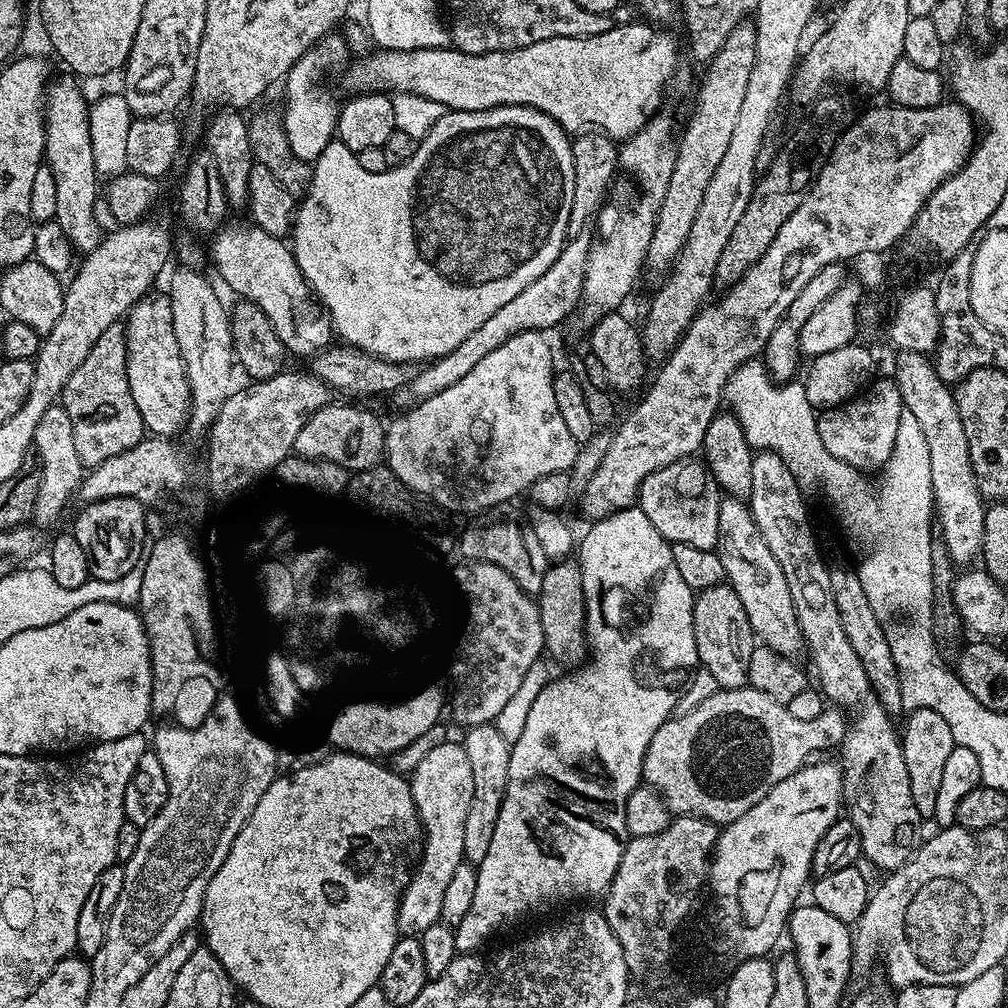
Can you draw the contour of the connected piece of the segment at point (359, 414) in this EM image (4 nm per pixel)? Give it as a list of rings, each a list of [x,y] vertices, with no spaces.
[[[335,402],[326,405],[306,421],[299,431],[295,451],[301,456],[309,456],[311,460],[330,460],[338,462],[343,468],[351,470],[353,473],[360,472],[364,468],[375,468],[381,463],[384,456],[384,434],[386,431],[385,421],[380,421],[372,412],[367,412],[364,408],[355,408],[352,404],[342,404]]]

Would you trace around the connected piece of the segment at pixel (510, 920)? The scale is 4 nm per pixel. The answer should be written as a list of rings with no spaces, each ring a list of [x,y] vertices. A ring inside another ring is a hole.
[[[619,508],[617,512],[611,512],[609,516],[603,516],[591,525],[592,529],[578,544],[578,563],[582,574],[582,588],[585,591],[585,626],[587,635],[588,651],[590,659],[583,666],[569,671],[569,676],[558,675],[549,680],[540,696],[534,701],[527,717],[526,728],[518,741],[512,744],[510,754],[510,774],[506,782],[506,794],[502,800],[502,810],[498,816],[498,826],[494,826],[494,838],[490,842],[490,850],[486,850],[486,858],[476,868],[478,886],[474,890],[474,903],[470,906],[466,918],[456,930],[456,951],[460,954],[472,954],[487,942],[491,936],[499,934],[503,928],[512,928],[519,920],[548,908],[551,904],[560,904],[563,900],[592,900],[603,897],[608,891],[610,882],[618,870],[618,862],[622,862],[624,846],[629,839],[628,827],[626,826],[626,798],[634,794],[634,790],[641,787],[644,775],[644,759],[646,750],[650,746],[650,740],[658,730],[670,719],[676,711],[676,703],[680,695],[688,687],[690,680],[686,675],[672,676],[683,668],[695,669],[698,664],[698,646],[694,642],[694,614],[692,602],[694,593],[690,586],[682,578],[677,563],[674,562],[672,545],[658,530],[654,530],[654,522],[646,518],[646,514],[639,508]]]

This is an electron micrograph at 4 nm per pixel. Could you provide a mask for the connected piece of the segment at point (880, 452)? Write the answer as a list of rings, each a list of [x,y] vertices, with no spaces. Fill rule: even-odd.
[[[876,378],[859,395],[836,408],[825,408],[817,415],[818,438],[822,438],[822,446],[826,446],[834,458],[861,470],[880,470],[894,450],[894,442],[898,438],[898,422],[902,422],[905,410],[904,399],[895,379]]]

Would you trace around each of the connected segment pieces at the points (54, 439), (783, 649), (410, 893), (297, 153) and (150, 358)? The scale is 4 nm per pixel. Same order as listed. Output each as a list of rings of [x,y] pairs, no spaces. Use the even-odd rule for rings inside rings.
[[[55,402],[42,415],[37,429],[34,430],[32,443],[34,452],[40,455],[40,464],[38,463],[40,485],[38,498],[34,498],[32,520],[37,525],[52,524],[63,514],[64,507],[71,502],[72,496],[74,500],[86,471],[78,458],[78,450],[74,450],[74,426],[70,426],[70,414],[66,414],[63,403]]]
[[[725,495],[720,502],[719,518],[718,518],[718,532],[720,534],[720,543],[718,545],[718,551],[722,558],[722,566],[724,567],[724,575],[727,583],[732,585],[732,589],[738,594],[738,598],[742,598],[742,607],[746,610],[746,618],[750,618],[750,626],[757,637],[767,647],[778,650],[783,656],[791,656],[793,658],[799,657],[799,652],[805,651],[804,635],[798,624],[798,614],[794,610],[794,598],[790,596],[790,586],[786,584],[786,574],[782,574],[782,566],[778,566],[778,558],[774,558],[774,553],[771,552],[770,546],[766,546],[766,538],[762,538],[762,530],[758,530],[758,522],[754,522],[752,517],[752,510],[743,499],[736,496]]]
[[[463,743],[436,744],[416,764],[410,775],[414,806],[420,815],[422,829],[422,851],[419,853],[420,865],[415,865],[414,873],[400,896],[398,906],[398,930],[400,936],[419,937],[426,926],[434,926],[442,914],[442,898],[446,898],[446,886],[460,864],[465,863],[464,843],[466,842],[466,814],[470,814],[470,800],[474,798],[474,773],[470,770],[470,758],[466,758]]]
[[[331,32],[311,47],[285,76],[286,104],[282,107],[283,129],[286,130],[286,140],[294,156],[308,163],[314,162],[335,137],[339,116],[338,100],[335,100],[333,94],[322,84],[324,70],[343,67],[349,59],[347,56],[348,46],[345,40],[338,32]]]
[[[149,291],[127,312],[124,324],[126,378],[145,429],[153,437],[172,438],[176,430],[187,423],[191,400],[178,338],[174,338],[174,310],[170,306],[170,298],[163,291],[156,291]]]

